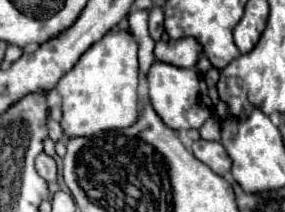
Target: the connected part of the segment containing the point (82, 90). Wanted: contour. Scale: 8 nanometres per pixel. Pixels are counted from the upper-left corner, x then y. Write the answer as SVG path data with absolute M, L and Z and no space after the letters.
M108 31L58 81L56 91L62 97L62 129L66 137L130 127L138 117L138 43L132 31Z

